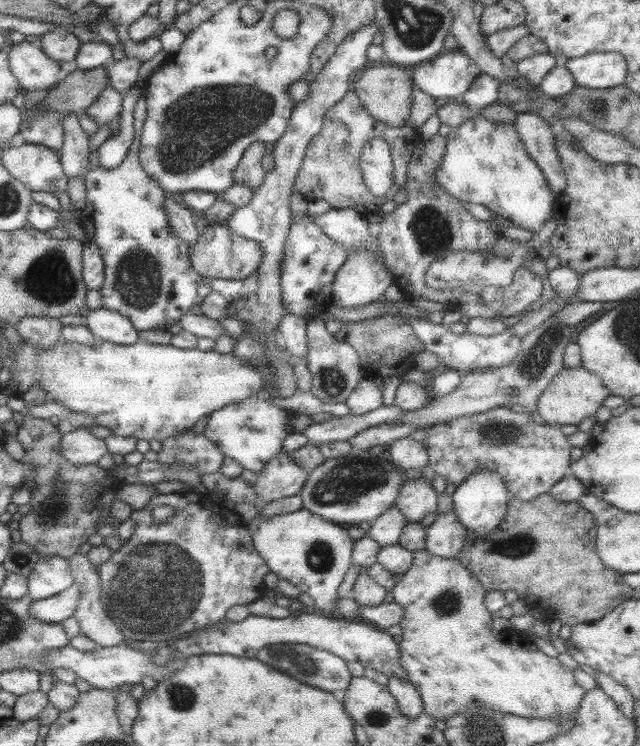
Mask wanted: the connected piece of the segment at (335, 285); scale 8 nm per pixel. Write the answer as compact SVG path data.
M367 249L353 251L351 255L346 255L331 282L330 304L349 309L365 306L381 298L385 288L392 283L392 274L387 271L379 254L373 254Z

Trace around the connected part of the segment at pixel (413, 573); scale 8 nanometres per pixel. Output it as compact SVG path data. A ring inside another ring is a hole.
M425 549L413 553L409 568L393 585L391 600L402 611L399 621L401 634L397 638L399 666L407 674L407 680L419 693L422 710L435 720L447 720L449 716L465 710L467 706L479 706L501 714L523 718L574 718L583 690L574 681L570 668L537 650L533 640L518 632L491 629L493 614L484 606L486 590L457 559L433 556Z

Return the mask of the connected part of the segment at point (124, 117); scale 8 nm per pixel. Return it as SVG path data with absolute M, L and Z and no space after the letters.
M133 86L122 95L116 134L110 135L97 147L99 167L111 169L117 166L123 160L127 150L131 148L132 117L137 99L139 99L139 94L137 90L133 90Z

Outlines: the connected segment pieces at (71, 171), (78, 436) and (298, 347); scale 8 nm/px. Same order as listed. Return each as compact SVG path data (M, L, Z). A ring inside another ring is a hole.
M67 114L61 118L63 140L58 150L63 174L69 178L79 178L89 170L89 148L87 134L81 131L77 115Z
M74 427L60 436L59 456L72 466L96 464L106 452L103 439L91 435L87 427Z
M283 313L277 330L274 332L275 341L279 347L285 349L289 356L305 356L306 346L306 324L304 317L289 313Z

